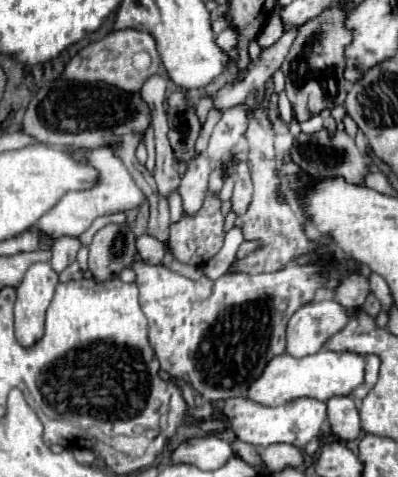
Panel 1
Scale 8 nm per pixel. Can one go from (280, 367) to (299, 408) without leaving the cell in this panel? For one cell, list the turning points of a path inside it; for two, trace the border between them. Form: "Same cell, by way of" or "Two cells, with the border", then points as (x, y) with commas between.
Two cells, with the border (247, 396), (248, 399), (258, 402), (260, 405), (270, 407), (279, 407), (294, 399), (304, 397), (326, 402)

